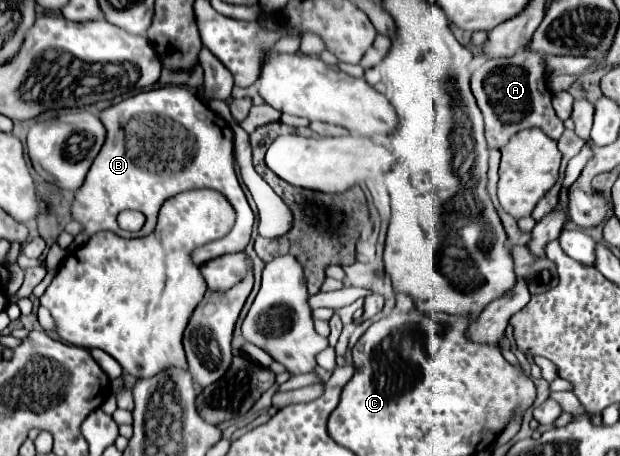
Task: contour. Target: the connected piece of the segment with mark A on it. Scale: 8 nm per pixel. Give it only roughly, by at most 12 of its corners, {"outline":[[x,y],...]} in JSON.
{"outline":[[542,54],[490,58],[470,86],[488,148],[524,128],[552,140],[552,108]]}

